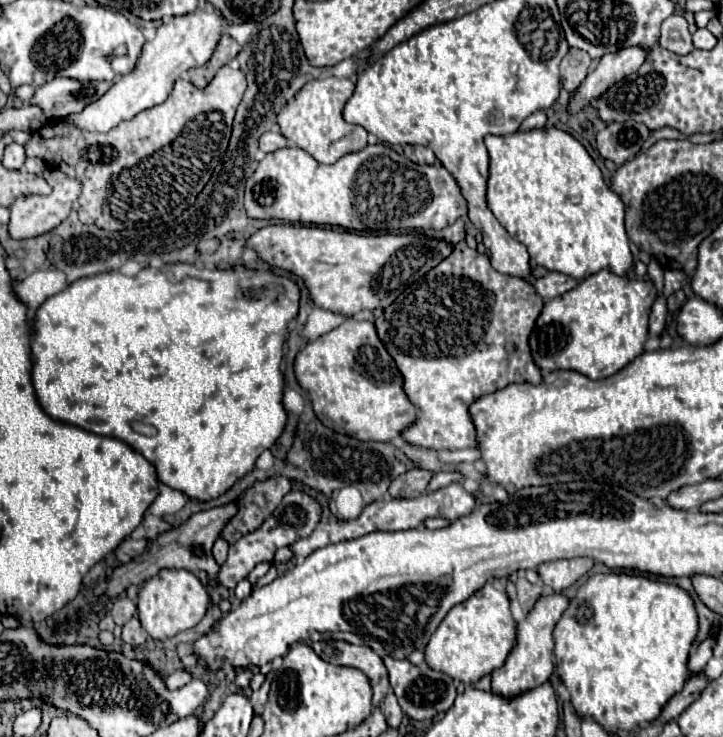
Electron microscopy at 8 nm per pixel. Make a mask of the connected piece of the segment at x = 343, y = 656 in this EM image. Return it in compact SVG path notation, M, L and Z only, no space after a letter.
M318 641L318 643L312 643L312 649L316 651L318 657L322 657L328 663L356 667L364 671L372 683L374 705L382 703L384 695L390 689L388 671L384 667L384 661L370 647L350 645L346 641Z

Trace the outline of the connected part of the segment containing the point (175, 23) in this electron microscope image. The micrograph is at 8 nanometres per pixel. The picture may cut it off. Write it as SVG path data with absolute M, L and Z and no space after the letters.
M202 9L164 21L158 27L156 37L144 45L136 71L118 77L114 81L114 85L98 101L90 103L82 113L68 115L66 119L86 131L110 131L120 121L132 119L140 111L160 105L162 101L166 101L166 97L170 95L170 91L174 87L174 81L184 71L192 69L192 67L202 67L204 63L210 61L210 57L222 37L222 31L226 27L228 27L228 23L218 11L202 11Z

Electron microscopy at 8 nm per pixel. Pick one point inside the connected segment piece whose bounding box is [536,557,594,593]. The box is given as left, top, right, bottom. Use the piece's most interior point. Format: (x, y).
(558, 575)

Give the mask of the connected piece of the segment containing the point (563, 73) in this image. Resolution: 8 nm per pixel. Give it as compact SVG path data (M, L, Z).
M570 49L568 51L568 55L560 63L560 77L562 77L566 91L572 93L580 87L580 83L588 75L590 63L592 63L592 59L586 51L582 51L582 49Z

